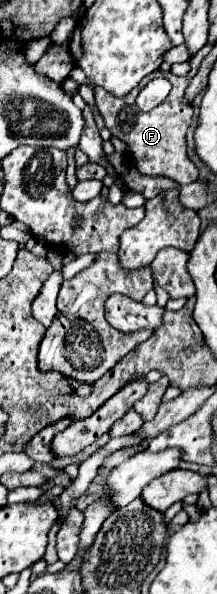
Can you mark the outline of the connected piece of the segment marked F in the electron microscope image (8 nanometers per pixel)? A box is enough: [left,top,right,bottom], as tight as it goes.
[95,70,199,186]

